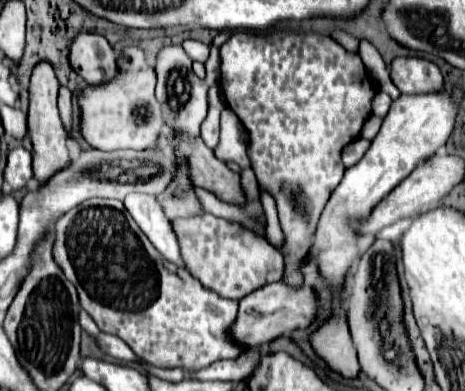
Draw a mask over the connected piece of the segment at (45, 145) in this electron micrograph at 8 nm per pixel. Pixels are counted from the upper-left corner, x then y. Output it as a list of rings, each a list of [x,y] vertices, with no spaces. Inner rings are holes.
[[[39,63],[33,69],[31,75],[31,87],[29,87],[29,135],[31,135],[31,143],[33,143],[33,179],[39,185],[45,185],[55,173],[63,171],[71,157],[69,157],[69,149],[67,149],[67,131],[61,123],[59,117],[59,109],[57,109],[57,97],[59,97],[59,81],[53,73],[53,67],[49,63]]]

